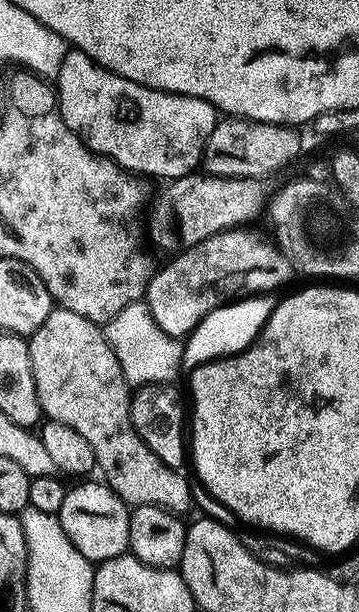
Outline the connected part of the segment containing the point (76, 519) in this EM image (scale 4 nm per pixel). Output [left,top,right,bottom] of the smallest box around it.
[59,480,131,564]

